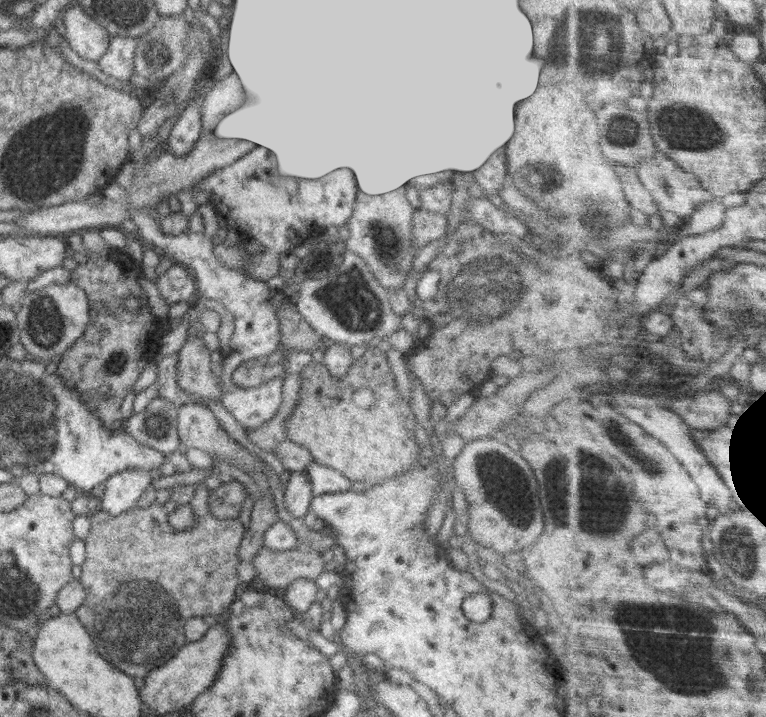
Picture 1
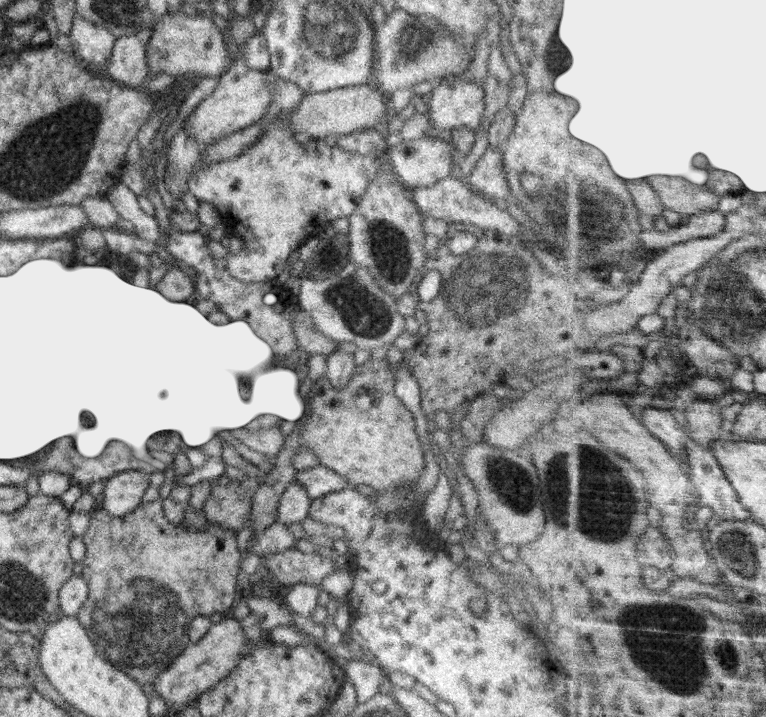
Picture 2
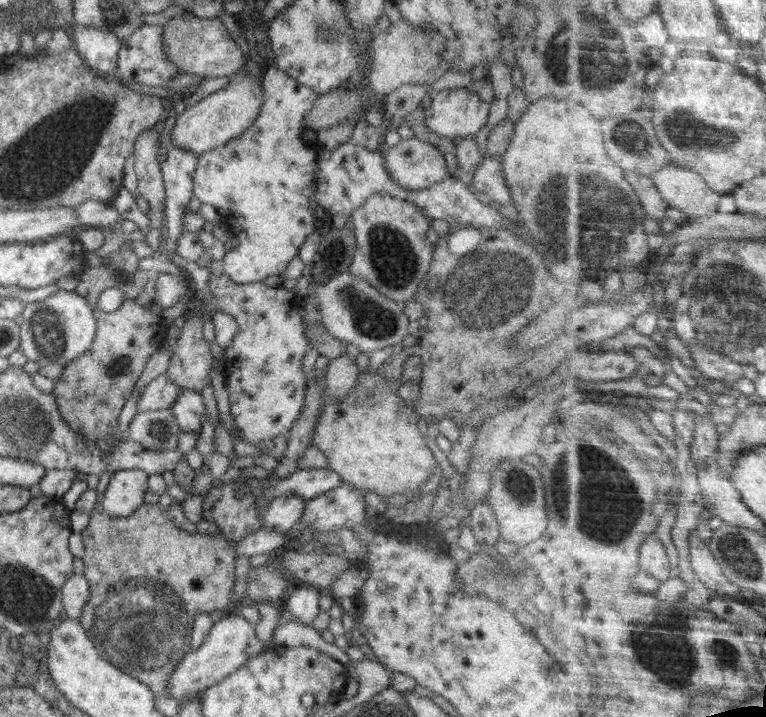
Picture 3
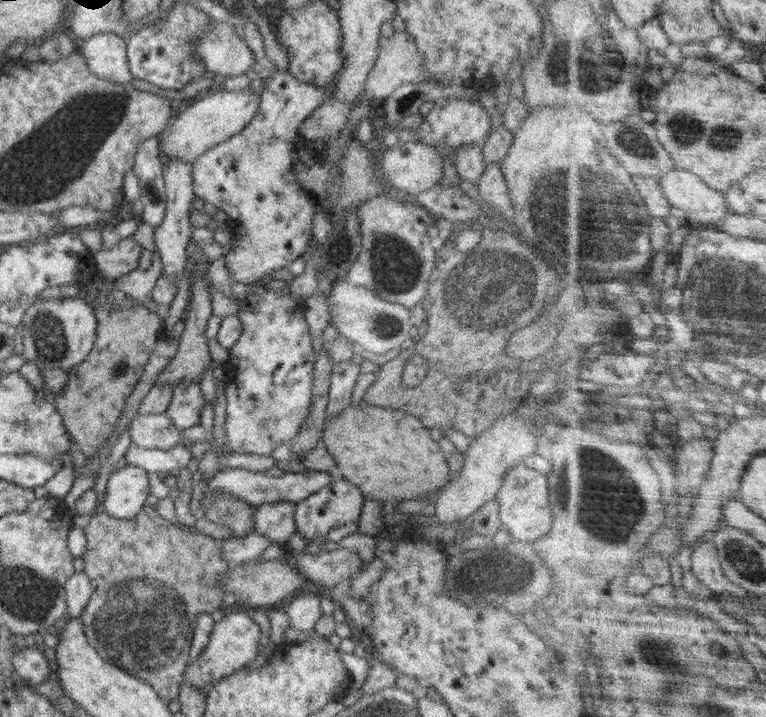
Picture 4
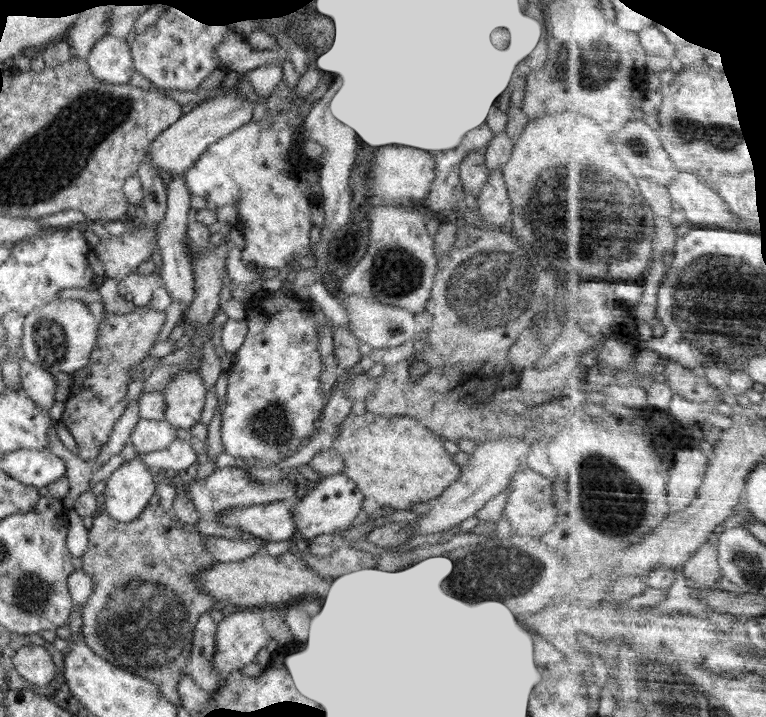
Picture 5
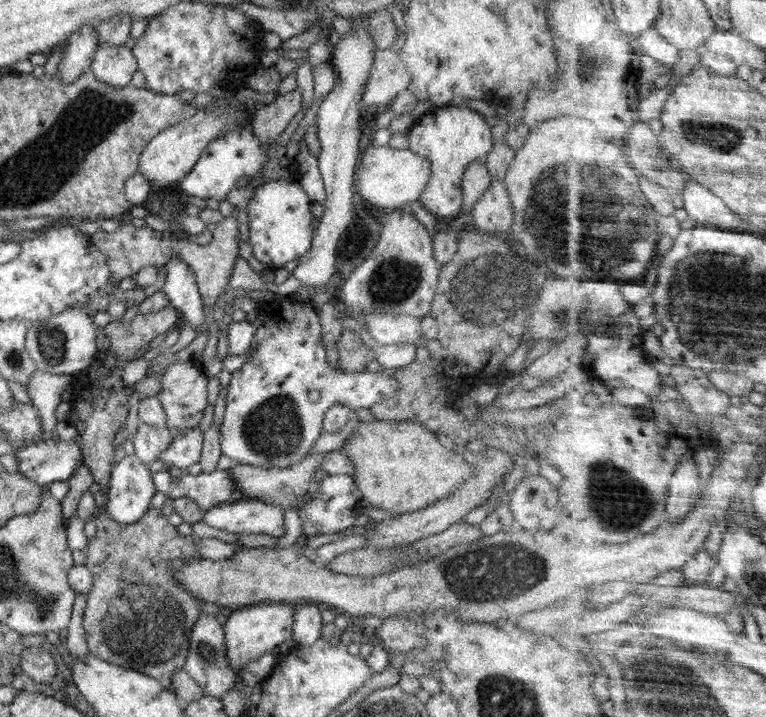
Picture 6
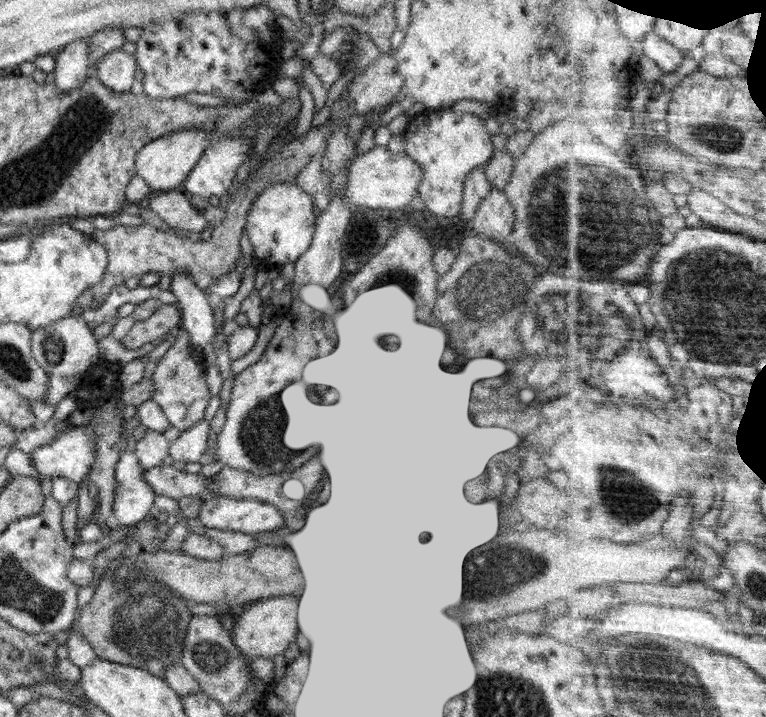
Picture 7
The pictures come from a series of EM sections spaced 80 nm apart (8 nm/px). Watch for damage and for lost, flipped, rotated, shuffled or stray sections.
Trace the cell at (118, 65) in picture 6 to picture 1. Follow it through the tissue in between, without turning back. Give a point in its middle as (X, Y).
(86, 37)

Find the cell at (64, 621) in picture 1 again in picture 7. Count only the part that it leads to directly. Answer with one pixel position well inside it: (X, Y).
(152, 714)

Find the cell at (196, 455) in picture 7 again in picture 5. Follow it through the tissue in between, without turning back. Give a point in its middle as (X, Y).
(181, 454)

